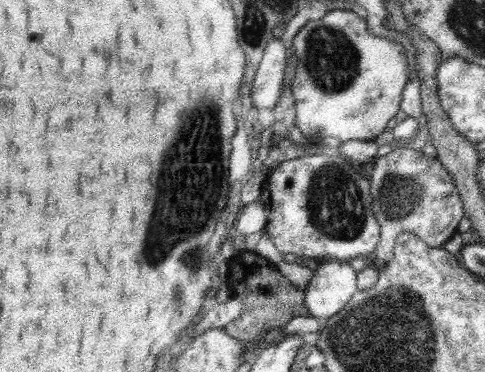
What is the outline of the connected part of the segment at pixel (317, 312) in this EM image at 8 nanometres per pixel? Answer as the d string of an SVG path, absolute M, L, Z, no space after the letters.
M347 261L320 263L302 289L309 316L323 321L336 314L355 291L356 273Z

